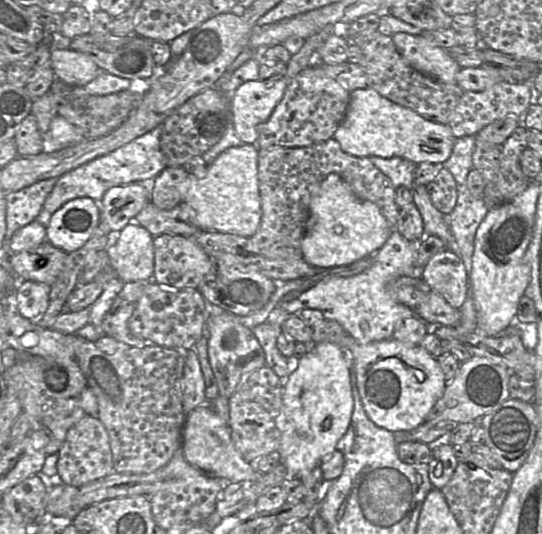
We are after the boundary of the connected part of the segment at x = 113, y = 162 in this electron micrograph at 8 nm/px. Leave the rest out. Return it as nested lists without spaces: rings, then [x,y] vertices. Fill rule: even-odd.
[[[158,125],[107,155],[94,159],[59,177],[47,196],[37,220],[46,227],[50,217],[65,203],[73,199],[87,197],[99,203],[105,192],[112,187],[133,182],[151,183],[167,167],[165,157],[160,149],[161,131],[162,126]]]

